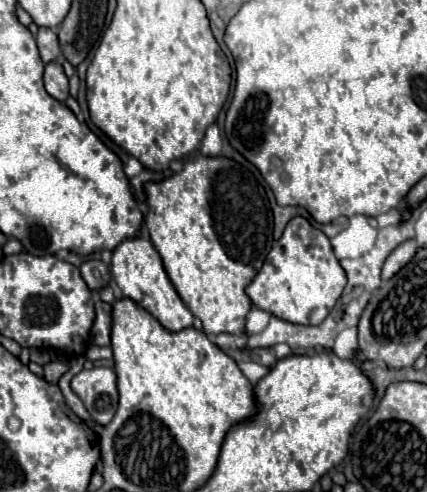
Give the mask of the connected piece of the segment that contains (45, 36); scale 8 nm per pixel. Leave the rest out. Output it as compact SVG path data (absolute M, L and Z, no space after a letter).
M40 27L38 29L38 35L36 35L36 43L38 43L40 57L42 57L44 63L50 63L50 61L56 61L56 59L62 57L60 43L58 43L58 37L56 37L56 31L54 29Z

